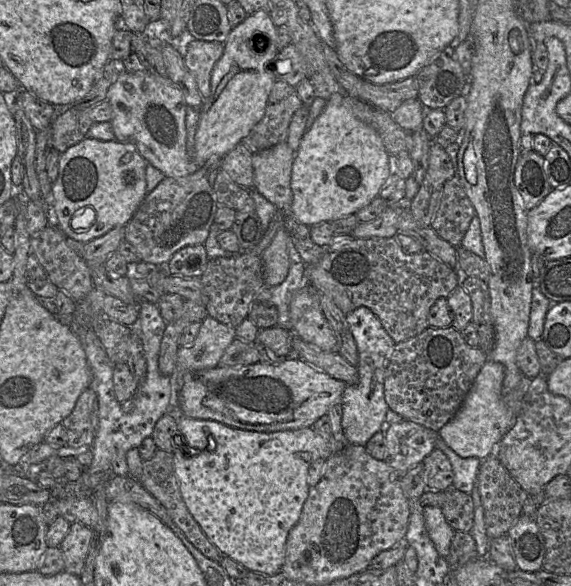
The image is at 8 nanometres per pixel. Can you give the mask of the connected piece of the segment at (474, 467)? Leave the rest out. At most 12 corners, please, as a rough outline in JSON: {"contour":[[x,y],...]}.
{"contour":[[439,436],[435,448],[449,459],[453,488],[470,494],[483,460],[463,458]]}

